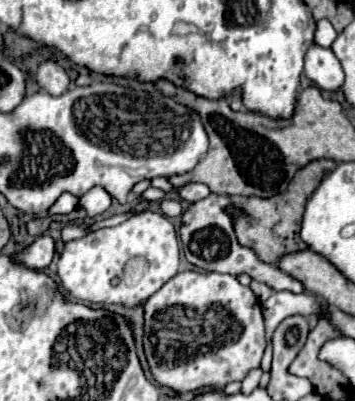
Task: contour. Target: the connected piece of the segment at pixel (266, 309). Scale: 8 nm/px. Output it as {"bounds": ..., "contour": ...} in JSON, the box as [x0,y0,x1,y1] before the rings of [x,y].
{"bounds":[261,292,321,372],"contour":[[[273,292],[265,302],[263,302],[263,316],[265,316],[265,324],[267,324],[267,352],[263,355],[263,364],[261,370],[269,372],[271,370],[272,361],[272,336],[273,330],[277,328],[277,324],[291,316],[291,314],[319,314],[321,306],[319,300],[313,294],[293,294],[293,292]]]}

